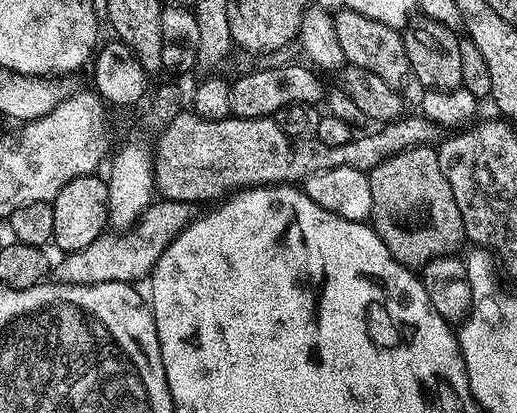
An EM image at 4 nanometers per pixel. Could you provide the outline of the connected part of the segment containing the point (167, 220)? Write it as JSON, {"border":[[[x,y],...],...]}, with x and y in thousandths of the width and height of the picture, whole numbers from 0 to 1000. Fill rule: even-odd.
{"border":[[[302,482],[290,492],[271,518],[267,533],[244,557],[224,559],[224,571],[201,567],[190,571],[172,596],[164,596],[147,610],[128,613],[120,622],[122,632],[114,642],[104,642],[103,668],[108,680],[126,688],[193,688],[195,683],[269,683],[269,676],[290,671],[300,639],[311,625],[311,615],[329,591],[354,562],[354,554],[369,540],[373,530],[371,496],[340,484]]]}

